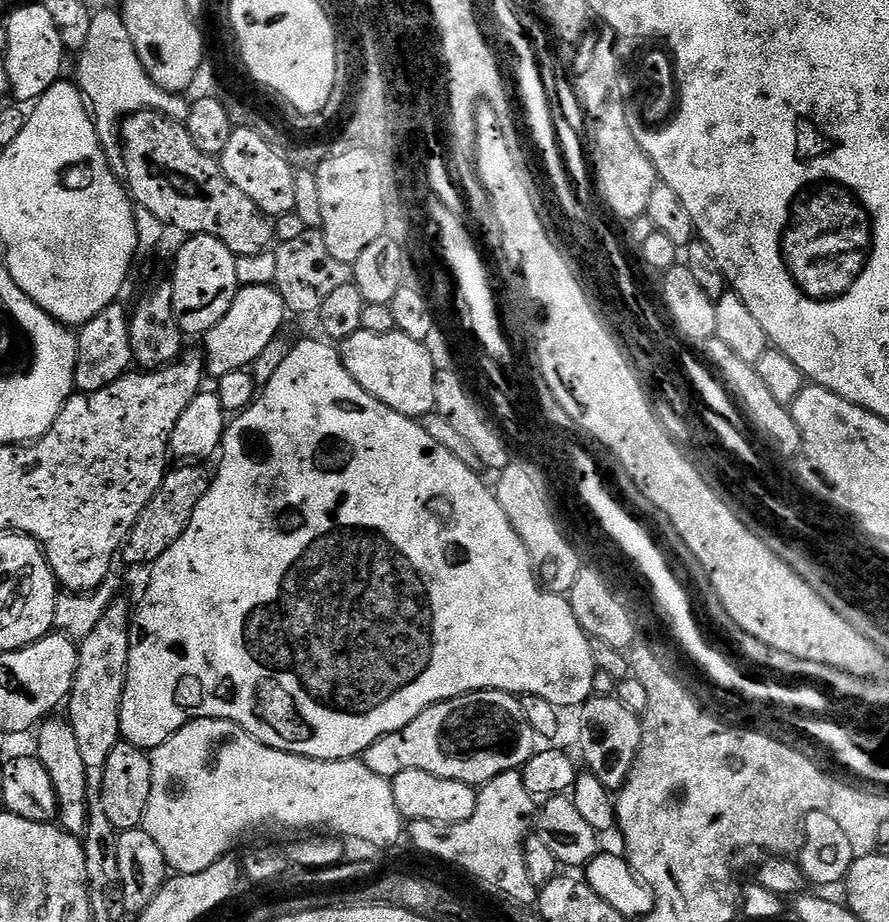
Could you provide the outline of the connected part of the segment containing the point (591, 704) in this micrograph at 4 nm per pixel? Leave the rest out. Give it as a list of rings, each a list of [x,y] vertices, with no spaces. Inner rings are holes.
[[[615,695],[598,696],[582,705],[582,736],[579,747],[584,750],[587,771],[598,777],[609,792],[619,793],[628,779],[642,742],[644,725],[641,717],[617,700]]]

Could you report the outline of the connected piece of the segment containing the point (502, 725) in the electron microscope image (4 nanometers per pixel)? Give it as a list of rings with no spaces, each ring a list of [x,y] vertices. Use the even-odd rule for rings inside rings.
[[[467,692],[465,696],[456,696],[452,700],[443,700],[441,704],[430,706],[414,722],[386,734],[374,742],[363,753],[364,763],[379,776],[394,777],[402,770],[426,770],[426,774],[438,774],[438,778],[450,778],[454,782],[466,782],[473,786],[482,786],[503,772],[523,769],[529,759],[538,751],[538,737],[534,726],[526,718],[523,703],[511,692]]]

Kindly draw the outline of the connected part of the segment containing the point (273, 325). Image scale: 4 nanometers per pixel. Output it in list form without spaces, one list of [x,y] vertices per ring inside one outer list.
[[[269,285],[241,287],[230,306],[230,310],[226,310],[226,318],[222,318],[222,322],[218,322],[218,326],[214,326],[209,332],[203,333],[204,348],[202,347],[202,355],[207,375],[219,378],[234,370],[245,370],[255,364],[256,359],[262,354],[262,350],[266,350],[266,346],[270,346],[270,342],[274,342],[274,338],[281,335],[283,328],[280,327],[284,324],[284,314],[286,315],[284,300],[275,287]]]

